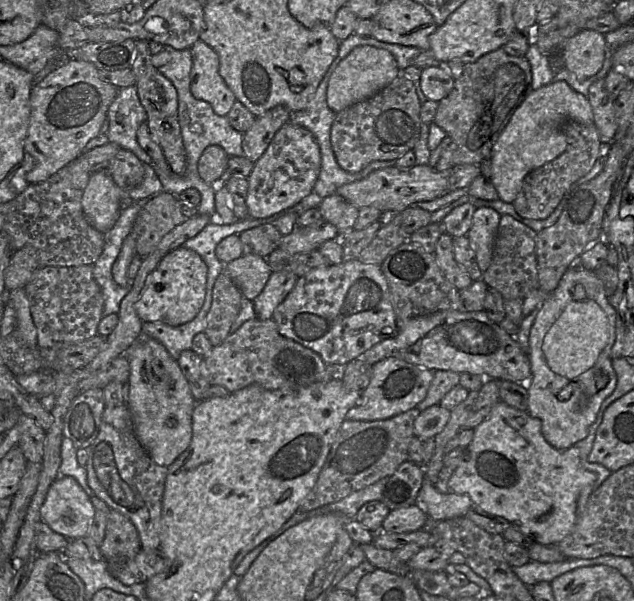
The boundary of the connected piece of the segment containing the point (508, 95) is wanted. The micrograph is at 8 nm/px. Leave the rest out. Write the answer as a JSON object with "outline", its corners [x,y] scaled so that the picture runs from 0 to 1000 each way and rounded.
{"outline":[[[789,78],[759,93],[749,103],[732,106],[727,126],[718,131],[715,146],[703,161],[692,170],[674,165],[664,175],[662,198],[670,206],[686,205],[713,231],[718,240],[715,258],[716,276],[733,273],[757,275],[763,266],[774,265],[779,240],[804,203],[811,188],[839,151],[839,118],[830,95],[801,92]]]}

